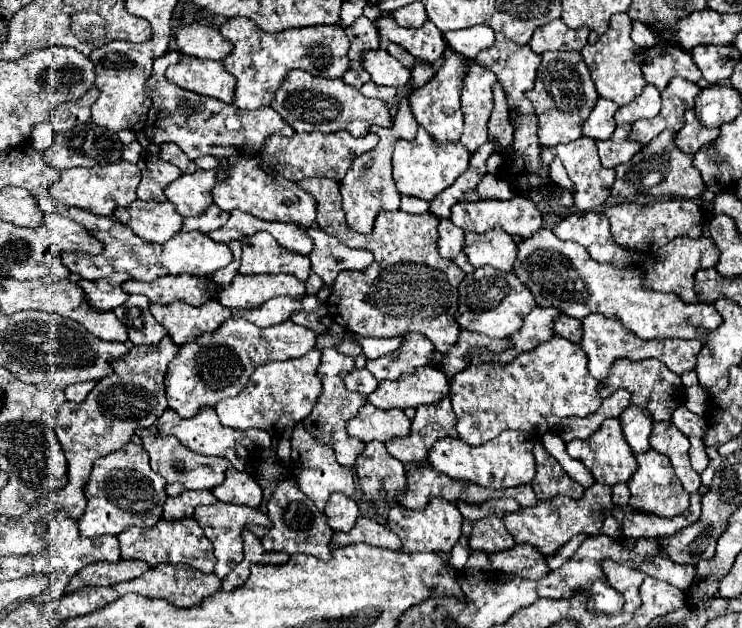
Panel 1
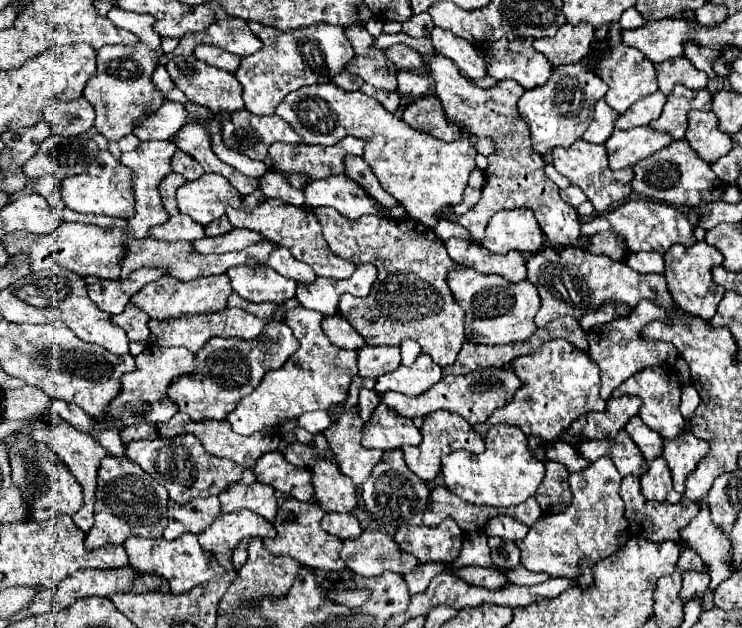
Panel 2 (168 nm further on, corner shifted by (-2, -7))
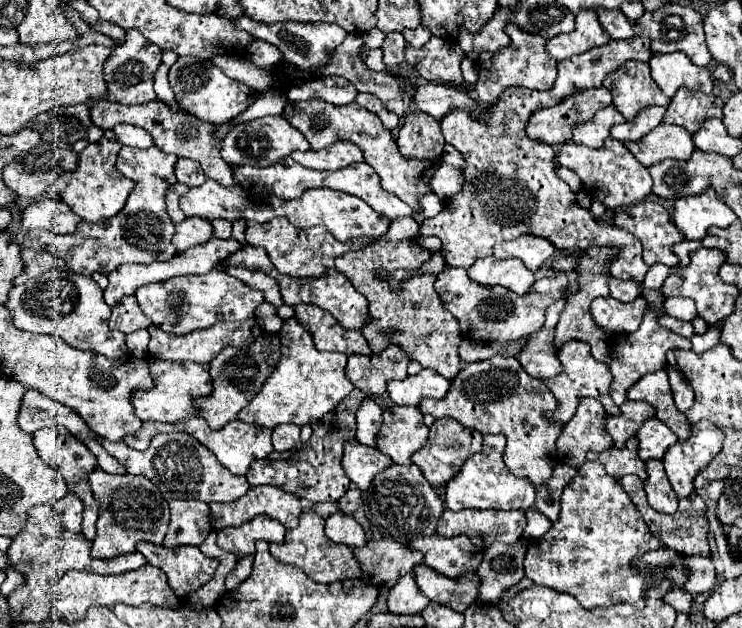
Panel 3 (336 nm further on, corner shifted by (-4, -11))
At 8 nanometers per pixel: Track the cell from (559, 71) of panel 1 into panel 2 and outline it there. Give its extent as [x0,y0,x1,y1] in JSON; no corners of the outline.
[518,63,608,155]

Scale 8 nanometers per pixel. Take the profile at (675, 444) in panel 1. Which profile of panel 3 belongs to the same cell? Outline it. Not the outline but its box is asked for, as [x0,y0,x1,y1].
[662,421,724,499]

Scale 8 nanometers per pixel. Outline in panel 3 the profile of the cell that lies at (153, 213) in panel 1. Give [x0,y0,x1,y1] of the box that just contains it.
[172,217,212,251]

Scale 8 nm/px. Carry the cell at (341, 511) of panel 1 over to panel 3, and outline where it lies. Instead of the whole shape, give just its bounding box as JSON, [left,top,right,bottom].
[326,513,366,547]

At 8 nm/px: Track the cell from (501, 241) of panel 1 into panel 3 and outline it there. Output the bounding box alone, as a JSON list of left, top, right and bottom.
[468,259,536,295]

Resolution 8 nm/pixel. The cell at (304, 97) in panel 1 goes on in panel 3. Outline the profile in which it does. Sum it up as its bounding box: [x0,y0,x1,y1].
[282,99,438,211]

